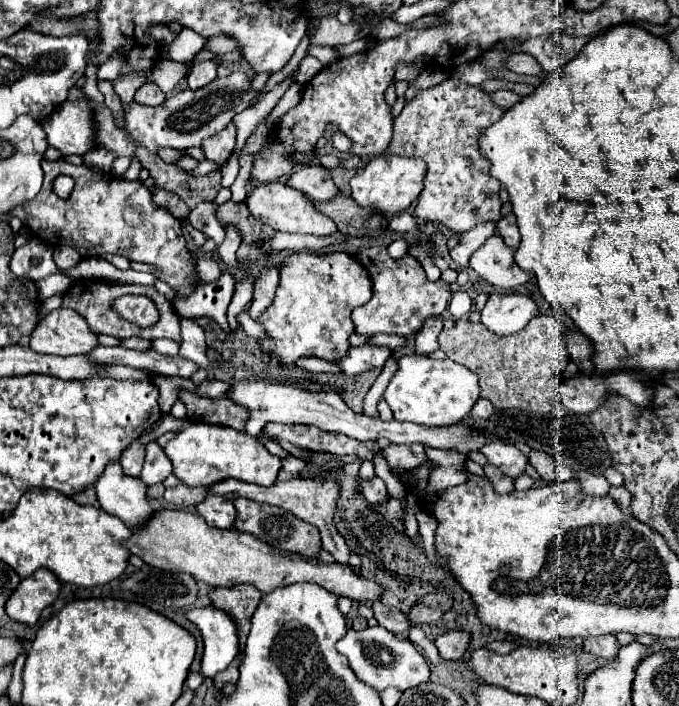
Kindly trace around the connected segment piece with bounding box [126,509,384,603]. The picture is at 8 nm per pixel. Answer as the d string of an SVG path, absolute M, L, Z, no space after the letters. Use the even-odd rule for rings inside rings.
M158 511L146 525L134 529L134 535L126 541L126 547L138 555L144 563L172 573L188 573L196 581L210 587L234 587L234 585L254 585L262 593L270 593L278 587L288 587L294 583L316 583L334 595L348 597L352 601L376 601L382 599L384 589L374 581L360 577L350 565L322 563L312 557L302 557L296 553L274 549L266 545L252 533L242 531L220 531L210 527L200 515L186 511Z

